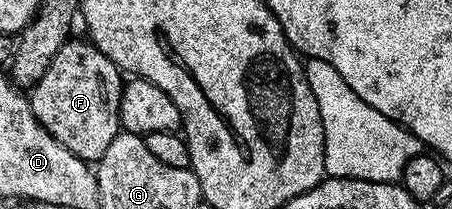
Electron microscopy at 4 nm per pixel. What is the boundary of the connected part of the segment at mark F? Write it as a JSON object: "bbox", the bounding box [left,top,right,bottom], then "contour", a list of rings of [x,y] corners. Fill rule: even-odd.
{"bbox":[29,38,123,162],"contour":[[[71,38],[64,46],[60,46],[60,50],[56,50],[56,58],[52,58],[52,66],[44,70],[44,78],[40,78],[40,82],[29,89],[30,109],[32,114],[36,114],[40,126],[48,130],[48,134],[52,134],[60,146],[68,146],[68,150],[72,150],[72,154],[81,160],[97,162],[104,150],[112,146],[112,138],[116,138],[120,131],[118,115],[123,83],[123,73],[112,62],[112,58],[105,56],[89,39]]]}

